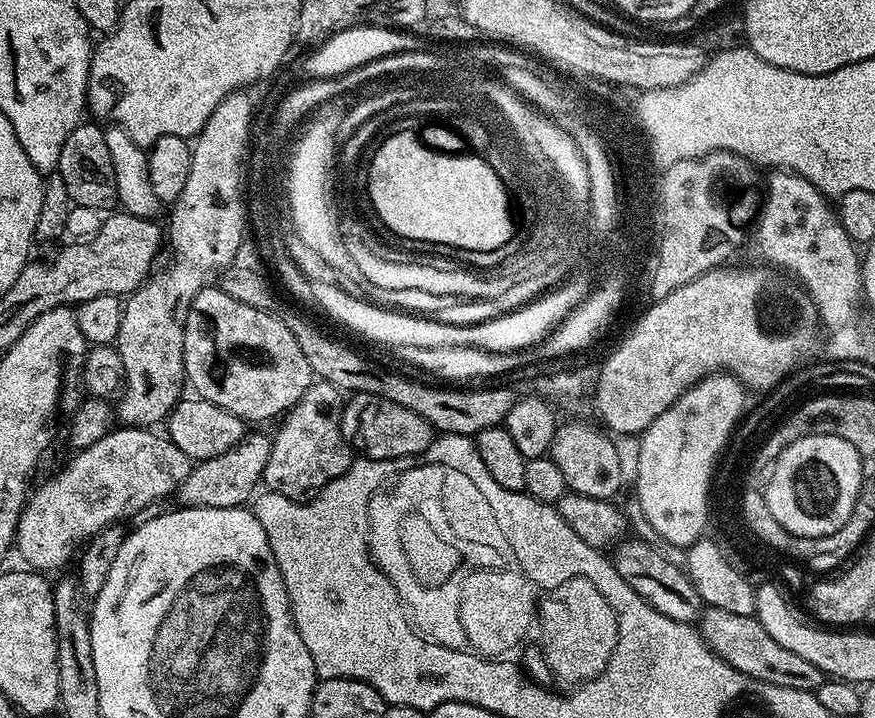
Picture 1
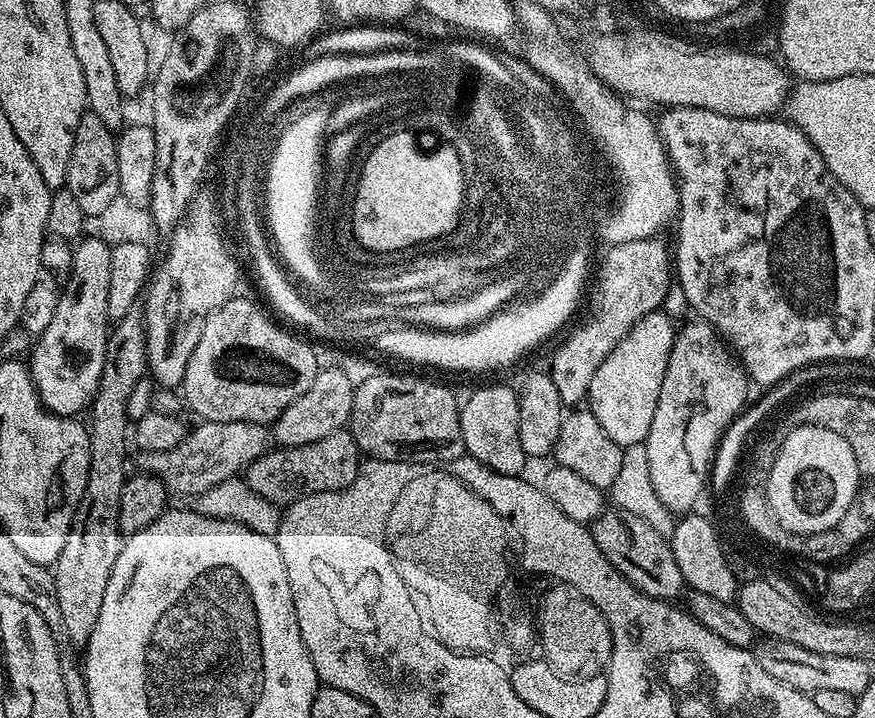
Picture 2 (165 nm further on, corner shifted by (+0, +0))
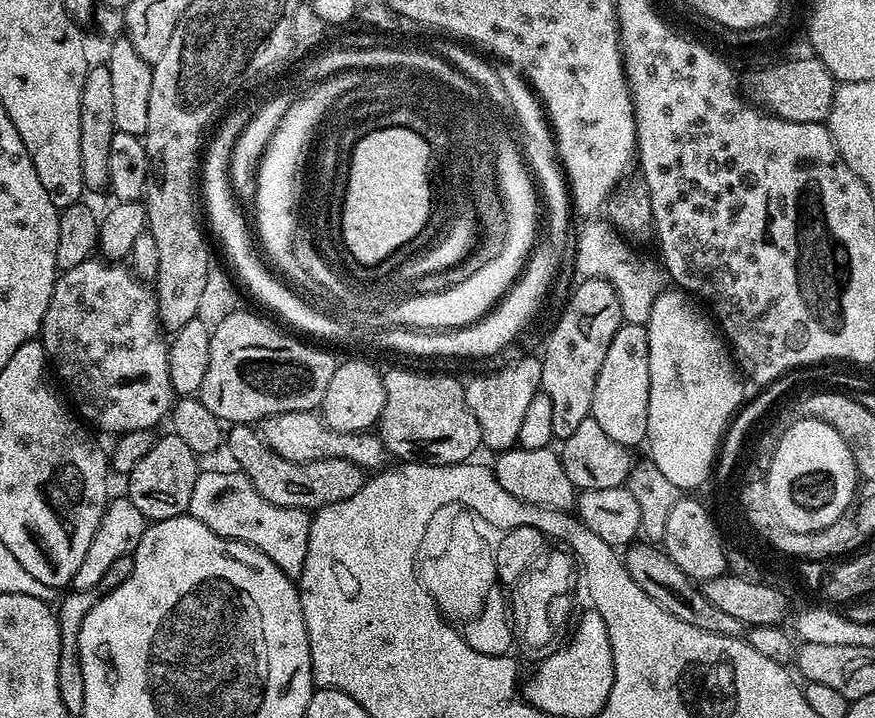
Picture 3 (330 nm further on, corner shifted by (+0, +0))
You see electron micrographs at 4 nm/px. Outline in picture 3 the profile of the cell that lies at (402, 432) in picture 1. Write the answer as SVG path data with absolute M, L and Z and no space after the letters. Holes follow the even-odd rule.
M392 368L389 372L383 373L384 389L386 390L386 406L382 406L382 414L380 415L380 423L378 425L378 435L380 441L383 442L385 449L389 453L392 452L400 462L419 462L421 464L463 464L471 461L476 451L481 451L480 431L478 430L478 418L474 418L474 414L470 410L470 406L464 397L464 384L456 381L452 376L431 376L428 372L411 372L408 368Z

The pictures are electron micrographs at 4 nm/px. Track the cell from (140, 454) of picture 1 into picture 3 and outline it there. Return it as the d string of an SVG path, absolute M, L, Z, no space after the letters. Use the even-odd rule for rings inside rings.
M294 410L286 414L274 414L267 416L265 420L259 421L258 431L270 446L270 450L274 450L274 454L278 454L282 458L286 458L290 462L314 462L322 458L342 458L349 460L365 470L380 470L385 467L386 449L379 435L367 432L339 432L338 430L330 430L330 426L326 426L323 415L317 414L315 411L303 412L302 410Z

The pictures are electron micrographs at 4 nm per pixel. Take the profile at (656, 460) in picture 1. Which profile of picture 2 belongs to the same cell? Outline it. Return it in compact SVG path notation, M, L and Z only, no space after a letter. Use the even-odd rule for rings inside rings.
M692 318L688 322L689 324L681 332L679 329L672 337L670 358L666 366L666 374L662 378L658 406L654 406L654 422L650 422L646 441L650 479L653 482L654 491L673 514L688 514L693 511L693 497L700 489L700 479L706 472L708 451L720 443L729 424L744 412L750 400L748 373L740 367L740 361L736 359L728 345L716 335L706 321Z

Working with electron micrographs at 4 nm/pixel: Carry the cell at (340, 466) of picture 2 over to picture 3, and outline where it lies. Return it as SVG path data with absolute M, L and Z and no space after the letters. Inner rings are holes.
M251 424L231 425L226 432L226 448L227 446L233 462L236 463L233 465L253 483L254 490L274 506L305 510L325 508L334 502L342 502L342 498L354 498L354 494L362 490L366 479L365 469L342 458L290 462L274 454L274 450L270 450L270 446Z

